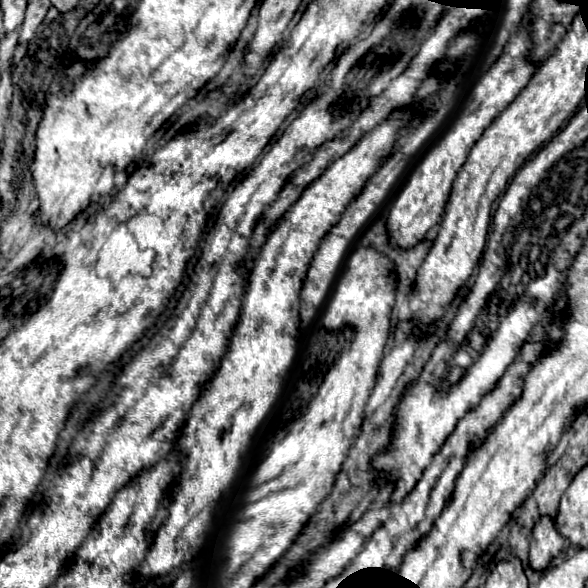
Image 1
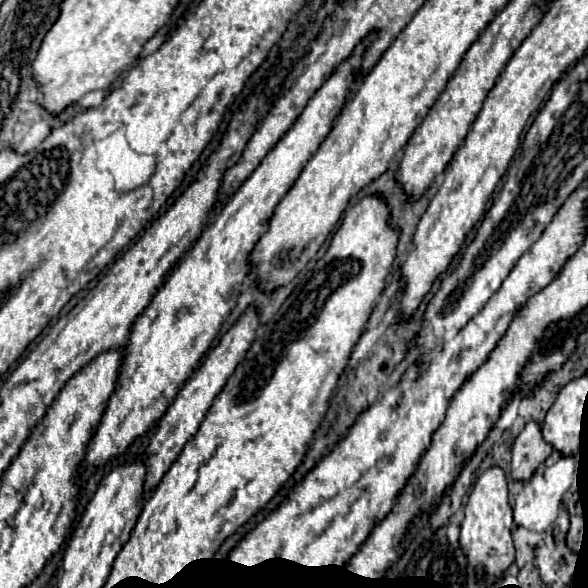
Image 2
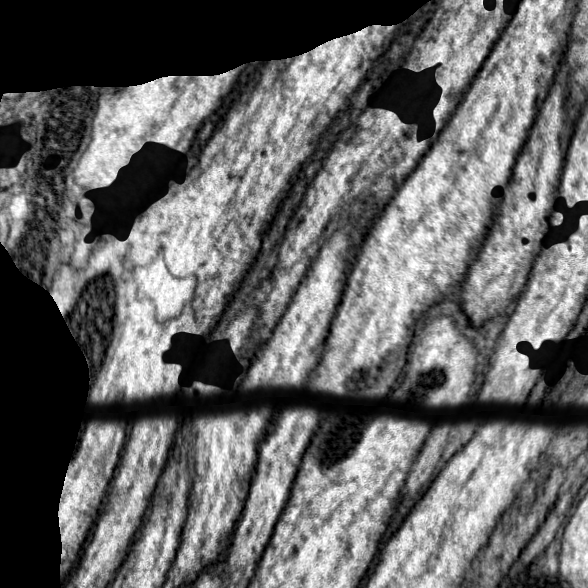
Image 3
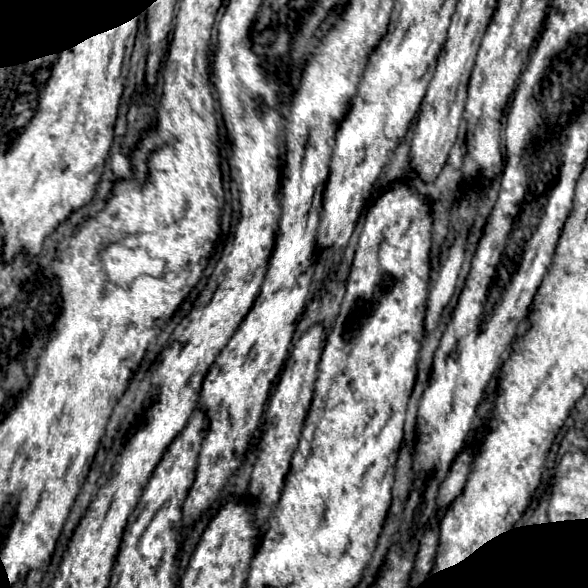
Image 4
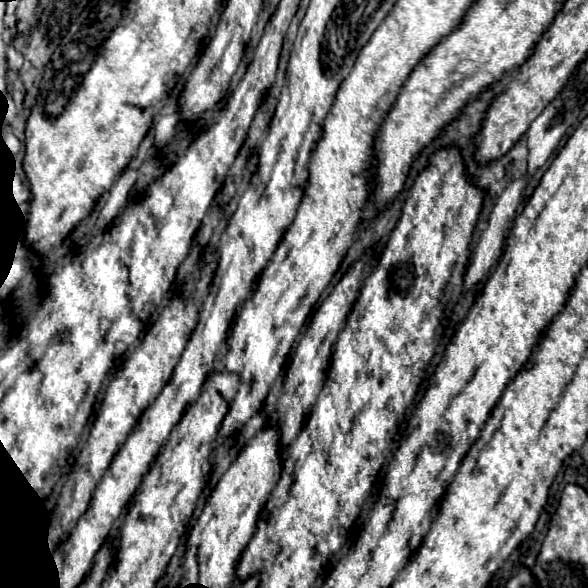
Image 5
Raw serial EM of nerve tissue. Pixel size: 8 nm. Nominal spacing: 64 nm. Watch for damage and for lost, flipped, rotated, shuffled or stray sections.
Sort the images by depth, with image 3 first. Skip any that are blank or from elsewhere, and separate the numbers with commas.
3, 2, 1, 4, 5

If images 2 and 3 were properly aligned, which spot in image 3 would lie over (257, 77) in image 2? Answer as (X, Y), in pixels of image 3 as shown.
(282, 197)

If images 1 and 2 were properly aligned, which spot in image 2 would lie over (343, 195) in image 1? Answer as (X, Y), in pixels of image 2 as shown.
(337, 103)

